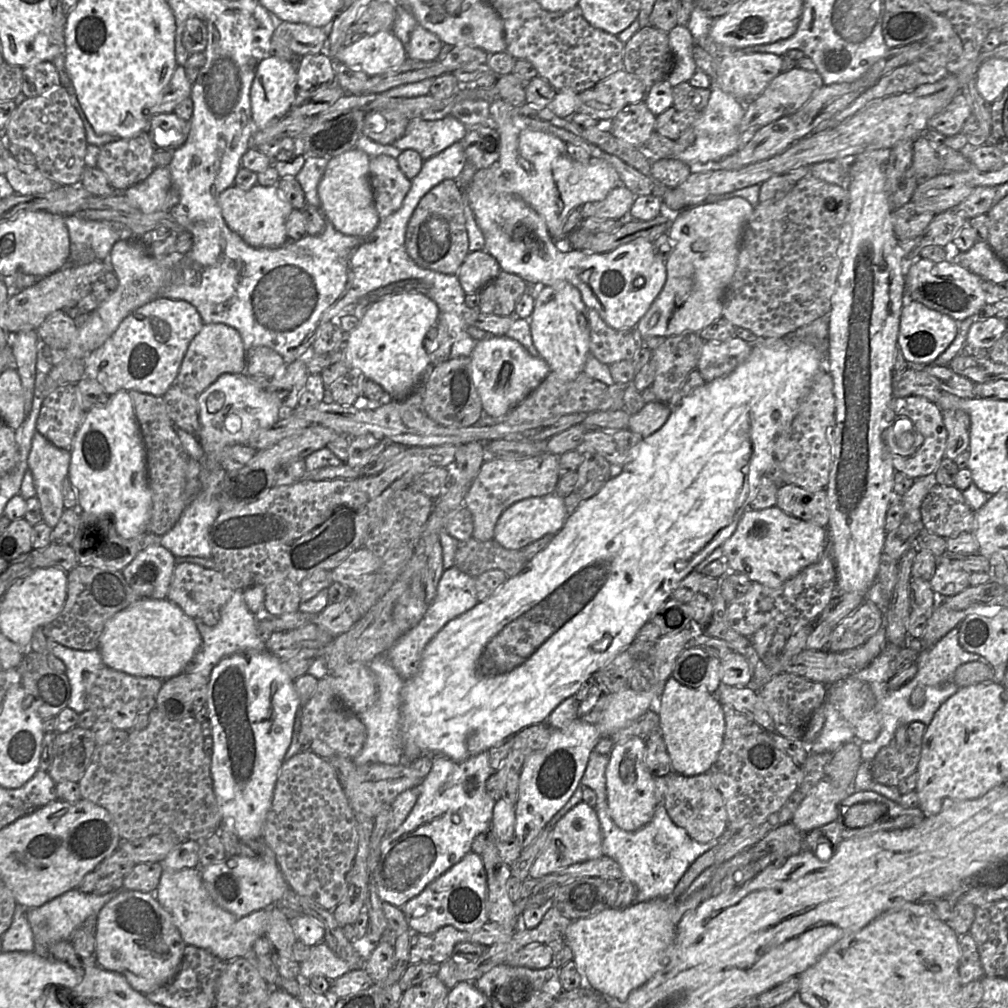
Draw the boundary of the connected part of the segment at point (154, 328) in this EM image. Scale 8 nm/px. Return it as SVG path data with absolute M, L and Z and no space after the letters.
M158 297L129 314L106 342L86 357L85 377L98 381L109 395L126 390L163 397L176 382L188 347L203 325L198 310L189 302Z

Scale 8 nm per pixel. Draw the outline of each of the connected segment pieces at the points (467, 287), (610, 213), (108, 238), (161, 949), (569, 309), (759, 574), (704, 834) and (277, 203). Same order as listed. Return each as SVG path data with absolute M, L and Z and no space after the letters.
M481 250L467 254L456 276L466 294L479 293L500 271L497 260L486 250Z
M624 185L612 189L604 200L585 203L580 207L582 219L624 220L629 215L635 195Z
M71 215L65 216L65 223L70 239L70 263L74 263L76 252L82 251L86 246L93 249L97 260L108 261L115 243L120 239L132 237L130 231L110 221L91 221Z
M123 889L108 901L97 915L97 965L122 974L133 989L143 994L167 984L176 975L186 946L171 914L152 892Z
M569 282L541 286L534 294L535 306L529 325L539 355L563 381L572 381L581 374L590 353L590 328L587 310L579 290Z
M777 505L762 510L747 509L721 549L732 572L741 572L752 582L777 588L820 560L826 547L826 532L826 527L791 516Z
M672 771L664 777L667 779L665 806L672 820L700 843L720 838L728 828L728 812L710 773L685 776Z
M233 185L219 195L222 216L228 227L254 248L278 248L289 241L286 221L294 209L276 186L254 185L245 190Z

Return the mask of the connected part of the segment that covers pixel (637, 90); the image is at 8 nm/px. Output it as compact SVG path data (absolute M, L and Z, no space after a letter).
M624 69L619 70L593 87L578 93L577 112L589 114L600 123L607 124L624 107L643 101L648 90L637 76Z

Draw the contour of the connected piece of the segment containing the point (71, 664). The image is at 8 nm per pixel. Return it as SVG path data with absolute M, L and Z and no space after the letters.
M47 638L50 653L66 665L66 675L71 686L68 706L78 714L87 710L85 678L88 674L104 667L102 656L98 649L91 651L75 650Z

